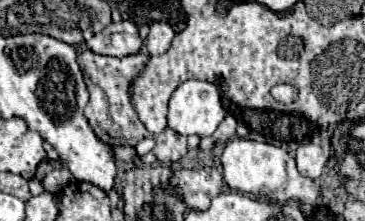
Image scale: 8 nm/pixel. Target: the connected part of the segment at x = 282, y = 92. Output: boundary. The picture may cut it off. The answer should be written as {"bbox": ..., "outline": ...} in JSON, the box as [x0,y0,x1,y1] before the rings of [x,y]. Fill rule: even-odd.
{"bbox":[272,85,296,103],"outline":[[[276,85],[272,89],[272,97],[276,101],[282,101],[282,103],[292,103],[296,99],[296,89],[290,85]]]}

